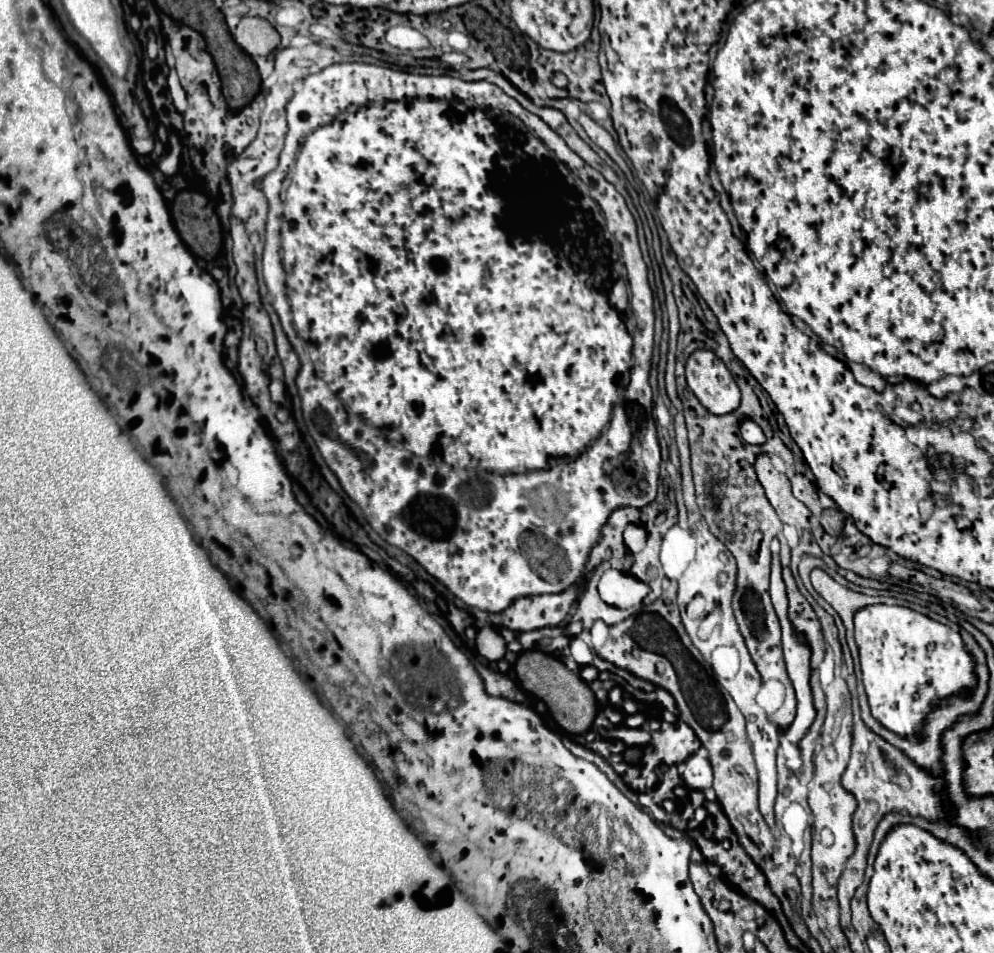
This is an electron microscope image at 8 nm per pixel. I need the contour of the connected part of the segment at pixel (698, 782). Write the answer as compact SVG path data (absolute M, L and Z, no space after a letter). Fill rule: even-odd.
M690 755L684 761L684 769L682 769L682 781L688 789L694 791L706 791L708 787L712 787L712 767L710 761L706 757L700 755Z

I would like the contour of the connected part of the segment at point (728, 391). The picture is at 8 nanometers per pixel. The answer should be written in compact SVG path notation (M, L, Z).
M698 349L686 363L686 381L698 401L714 415L738 409L740 389L724 361L708 349Z

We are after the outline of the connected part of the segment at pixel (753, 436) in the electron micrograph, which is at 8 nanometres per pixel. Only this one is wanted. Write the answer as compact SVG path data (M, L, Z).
M746 419L742 423L742 437L750 445L764 445L766 443L766 437L764 437L762 429L754 421L750 421L750 419Z

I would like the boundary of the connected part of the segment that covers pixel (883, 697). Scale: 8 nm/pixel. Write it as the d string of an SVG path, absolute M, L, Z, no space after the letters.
M870 605L862 607L854 615L854 639L860 651L862 681L868 695L872 717L888 731L904 739L922 739L926 717L940 707L948 697L972 695L978 685L978 675L974 671L976 661L966 649L958 631L942 625L918 611L898 605Z

